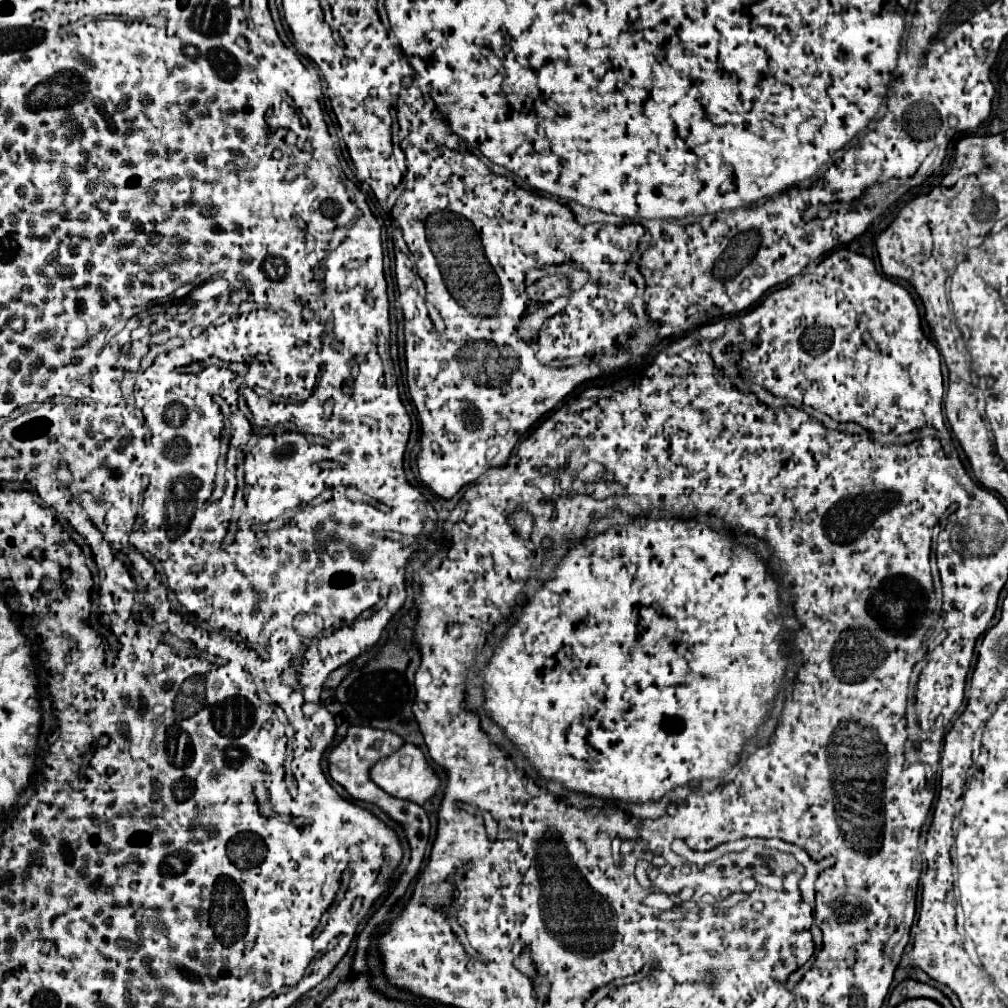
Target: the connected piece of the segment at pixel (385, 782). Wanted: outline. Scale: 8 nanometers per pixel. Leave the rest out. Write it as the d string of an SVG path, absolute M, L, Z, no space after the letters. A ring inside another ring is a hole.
M403 744L391 756L385 756L385 758L377 760L377 764L369 770L369 778L383 792L387 792L387 794L391 794L395 798L401 798L401 800L415 802L415 804L427 802L435 794L435 790L439 788L439 776L427 764L427 760L423 758L423 752L417 746L413 746L413 744Z

